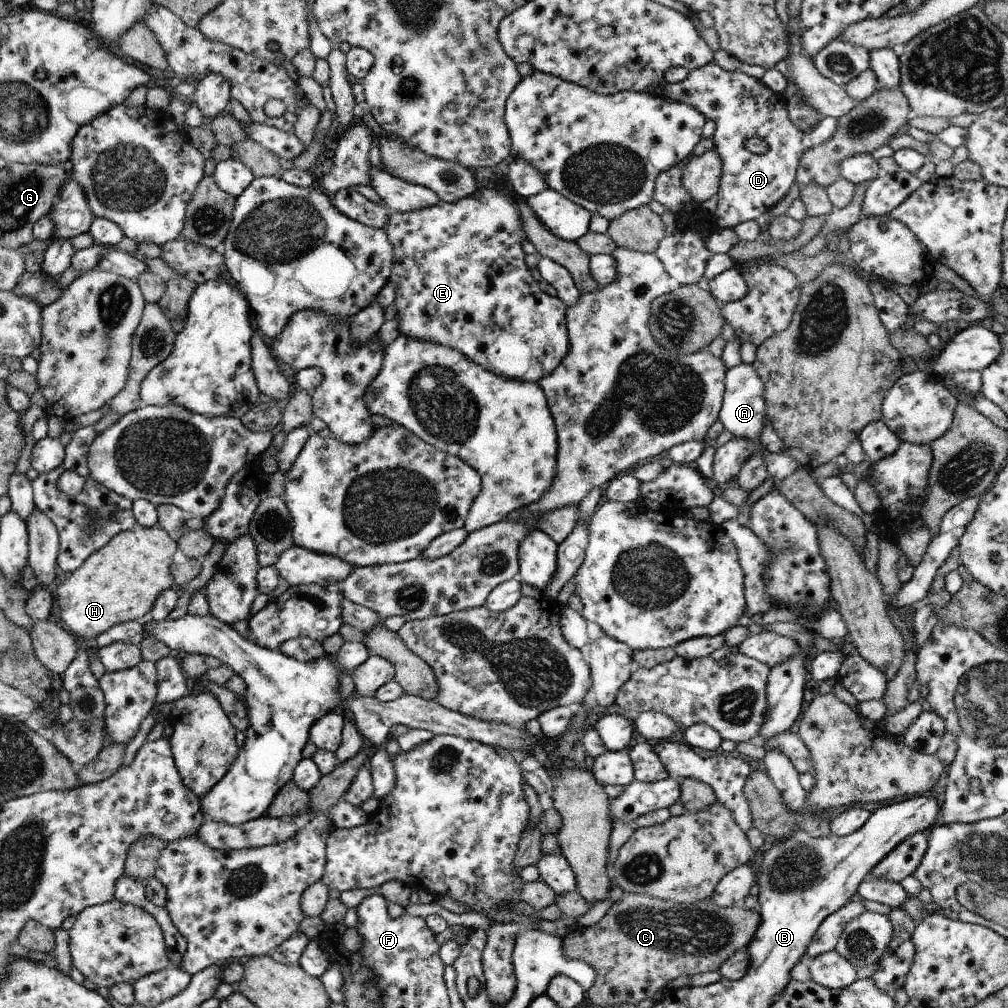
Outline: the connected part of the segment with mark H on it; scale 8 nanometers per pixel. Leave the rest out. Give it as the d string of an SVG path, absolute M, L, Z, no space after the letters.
M136 524L133 530L119 533L54 590L60 623L78 640L86 642L115 625L143 621L160 595L175 584L170 568L178 548L169 532L159 526Z

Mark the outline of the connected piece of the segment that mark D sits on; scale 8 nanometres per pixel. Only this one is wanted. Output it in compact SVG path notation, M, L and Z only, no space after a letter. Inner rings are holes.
M710 62L704 67L690 71L683 82L658 84L653 88L653 92L662 99L694 106L707 120L711 119L716 124L713 140L722 160L722 177L716 195L719 202L715 211L719 231L726 228L732 229L747 221L757 221L761 215L778 204L797 180L799 161L804 152L820 145L821 142L830 141L838 129L838 119L824 117L824 120L818 122L811 130L807 132L798 130L790 121L783 96L774 93L766 84L763 84L761 79L747 76L744 72L726 72L716 62ZM754 136L762 137L769 145L769 150L764 155L750 153L743 146L746 139Z

